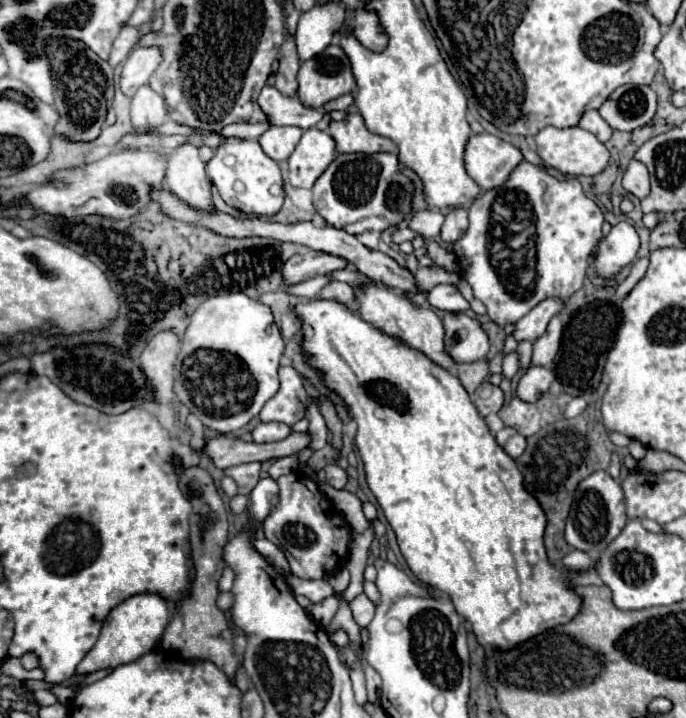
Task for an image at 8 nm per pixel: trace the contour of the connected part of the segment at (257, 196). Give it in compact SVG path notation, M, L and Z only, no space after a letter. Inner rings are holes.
M228 138L224 144L220 144L214 158L206 164L206 172L218 188L224 202L248 216L272 218L284 204L286 192L280 166L264 154L256 140Z

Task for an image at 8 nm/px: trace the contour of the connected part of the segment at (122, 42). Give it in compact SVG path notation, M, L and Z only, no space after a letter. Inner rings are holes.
M124 26L118 34L118 38L114 40L114 46L112 46L112 54L110 54L110 64L116 66L120 64L124 58L128 58L128 54L132 52L132 48L138 44L138 28L130 28L130 26Z

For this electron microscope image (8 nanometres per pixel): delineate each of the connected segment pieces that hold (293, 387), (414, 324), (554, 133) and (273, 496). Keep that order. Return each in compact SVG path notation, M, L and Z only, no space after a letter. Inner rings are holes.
M292 366L280 368L280 390L264 404L260 412L262 422L284 422L294 426L306 414L308 394L300 374Z
M368 286L368 288L358 290L358 312L370 326L374 326L382 334L398 338L406 346L426 354L434 364L438 364L446 370L456 366L456 360L444 348L442 320L432 310L424 310L424 308L414 306L408 298L404 298L402 294L396 294L394 290L390 290L386 286Z
M546 126L544 130L540 130L538 136L534 136L534 140L540 146L538 154L542 156L542 160L566 176L596 176L596 174L604 172L604 168L608 166L608 160L610 160L608 148L594 134L590 134L578 126L564 128L564 130Z
M262 478L256 484L256 488L252 490L252 494L250 494L248 514L254 520L262 522L270 514L270 510L276 506L276 502L278 502L278 486L276 486L276 482L272 478Z

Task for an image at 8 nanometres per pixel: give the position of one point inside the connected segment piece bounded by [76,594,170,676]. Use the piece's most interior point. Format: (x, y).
(133, 628)

